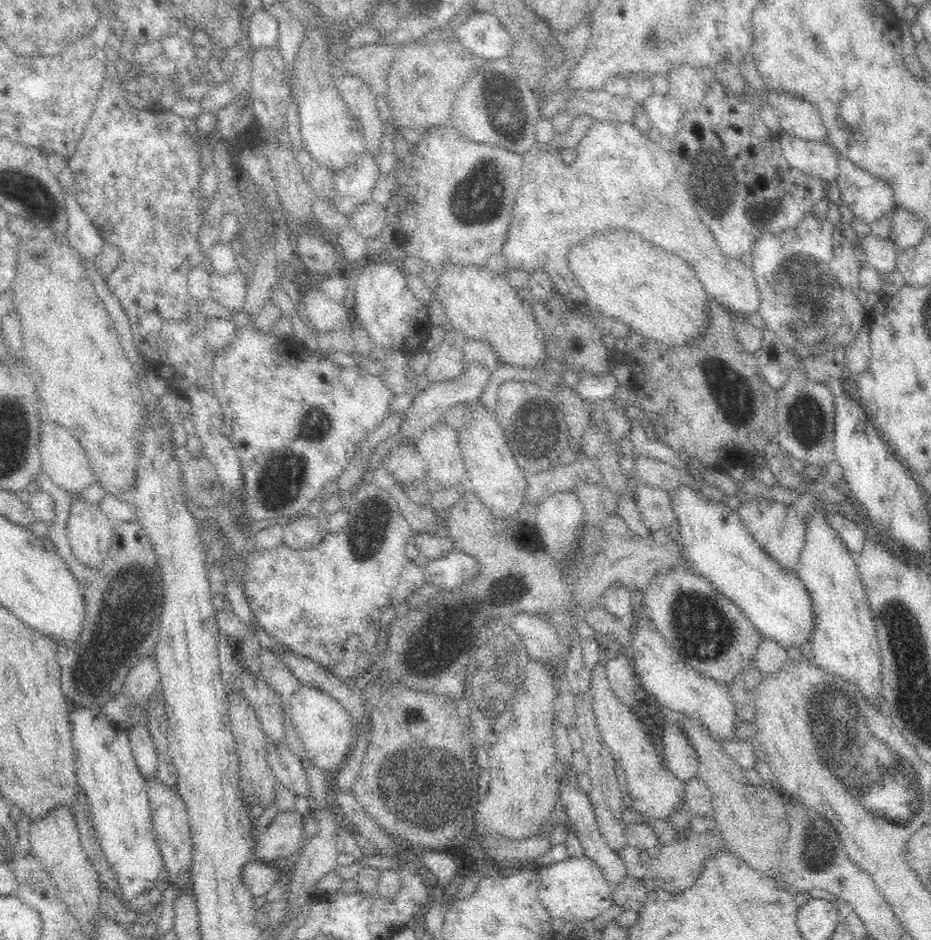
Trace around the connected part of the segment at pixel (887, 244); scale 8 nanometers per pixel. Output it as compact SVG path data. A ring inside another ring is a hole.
M870 232L861 237L853 237L855 244L863 250L865 262L882 275L896 268L897 254L891 238L878 238Z

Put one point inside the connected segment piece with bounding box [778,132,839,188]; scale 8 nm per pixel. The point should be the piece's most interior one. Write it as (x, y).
(816, 159)

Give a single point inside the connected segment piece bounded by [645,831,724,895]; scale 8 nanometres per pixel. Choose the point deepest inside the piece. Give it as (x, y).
(674, 868)

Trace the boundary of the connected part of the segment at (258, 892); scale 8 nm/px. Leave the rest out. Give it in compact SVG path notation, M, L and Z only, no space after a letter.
M253 859L251 863L244 866L241 870L242 883L246 890L252 895L252 900L265 897L277 880L280 865L260 862Z

